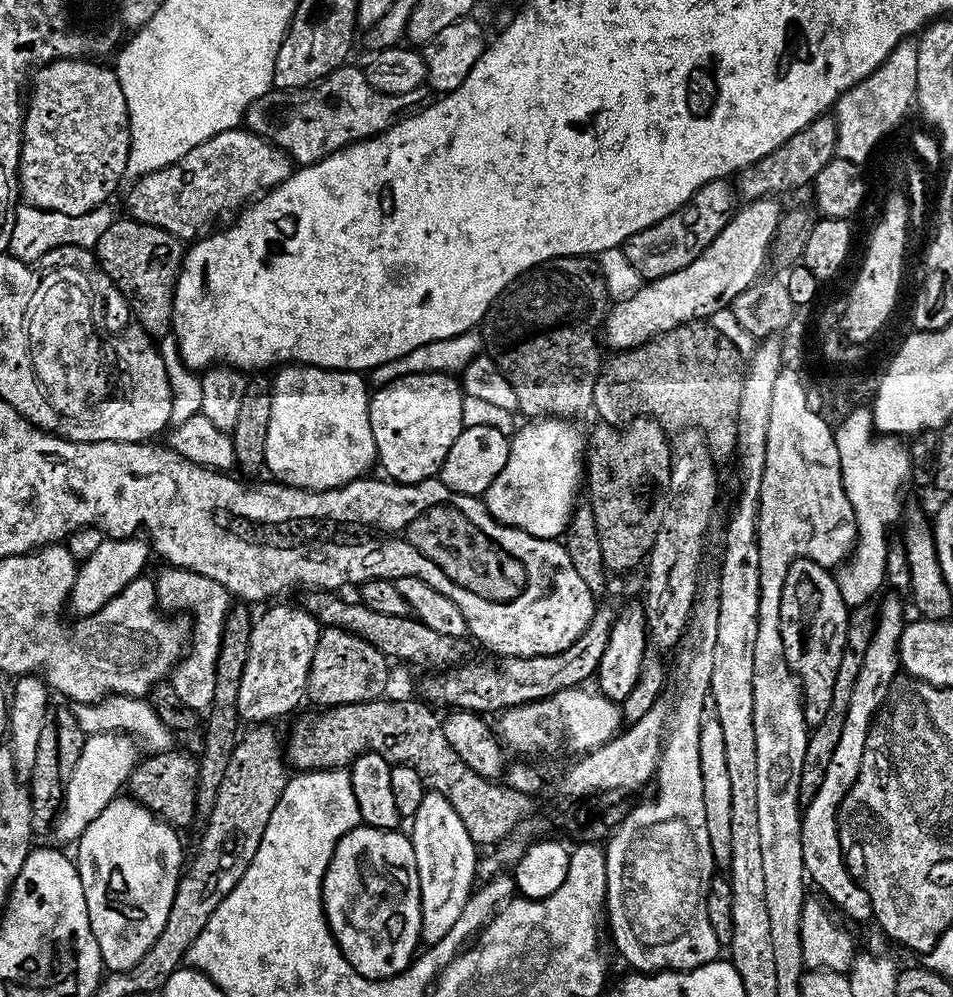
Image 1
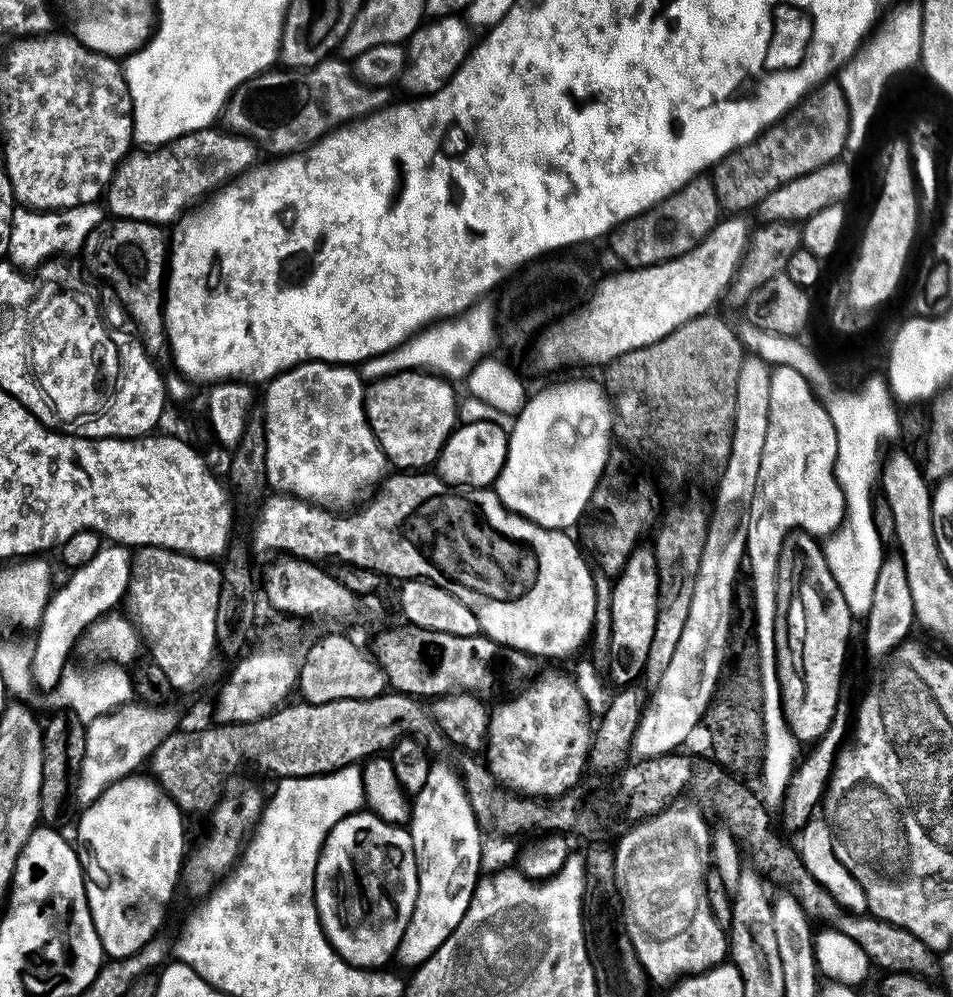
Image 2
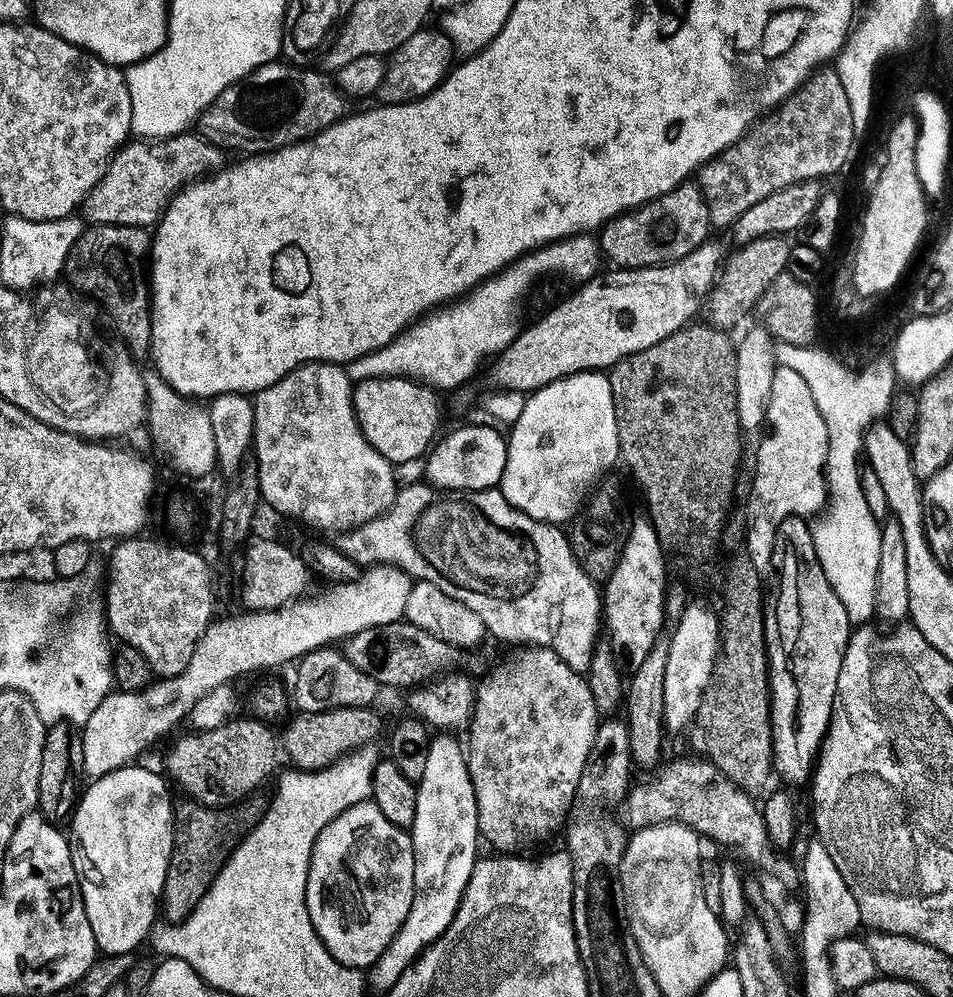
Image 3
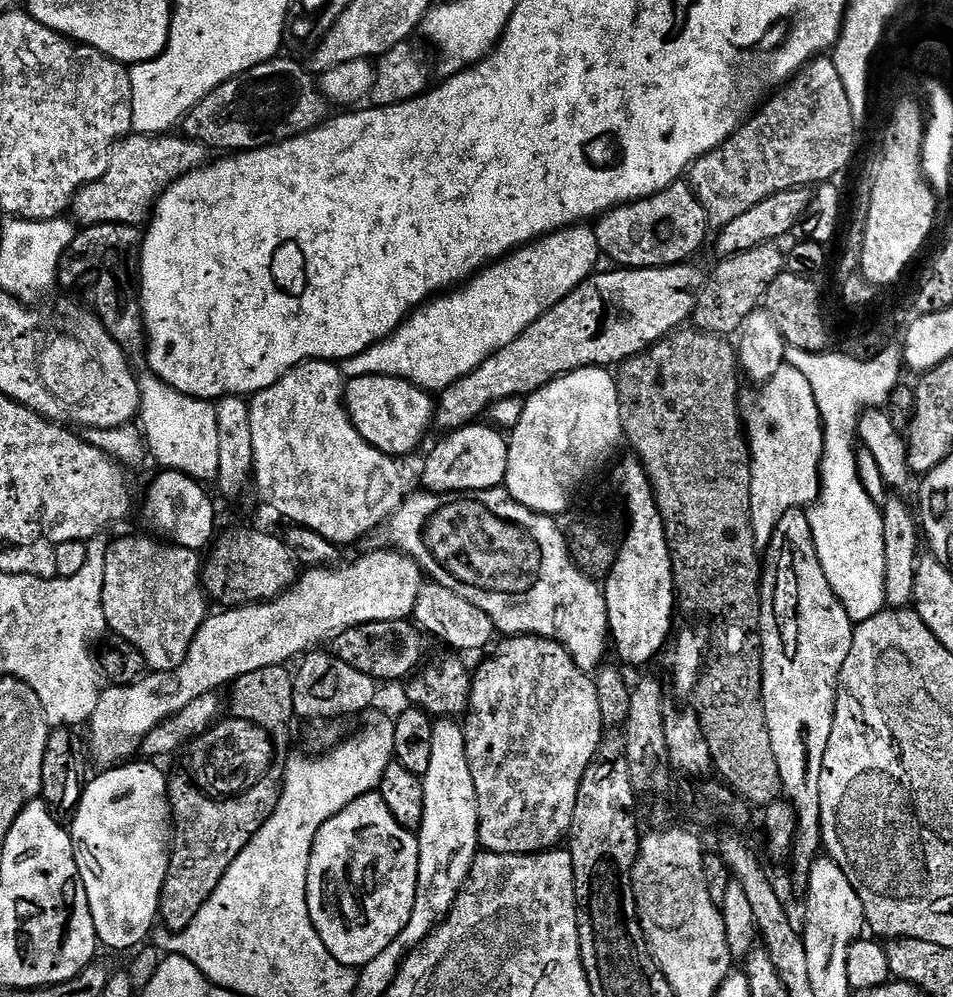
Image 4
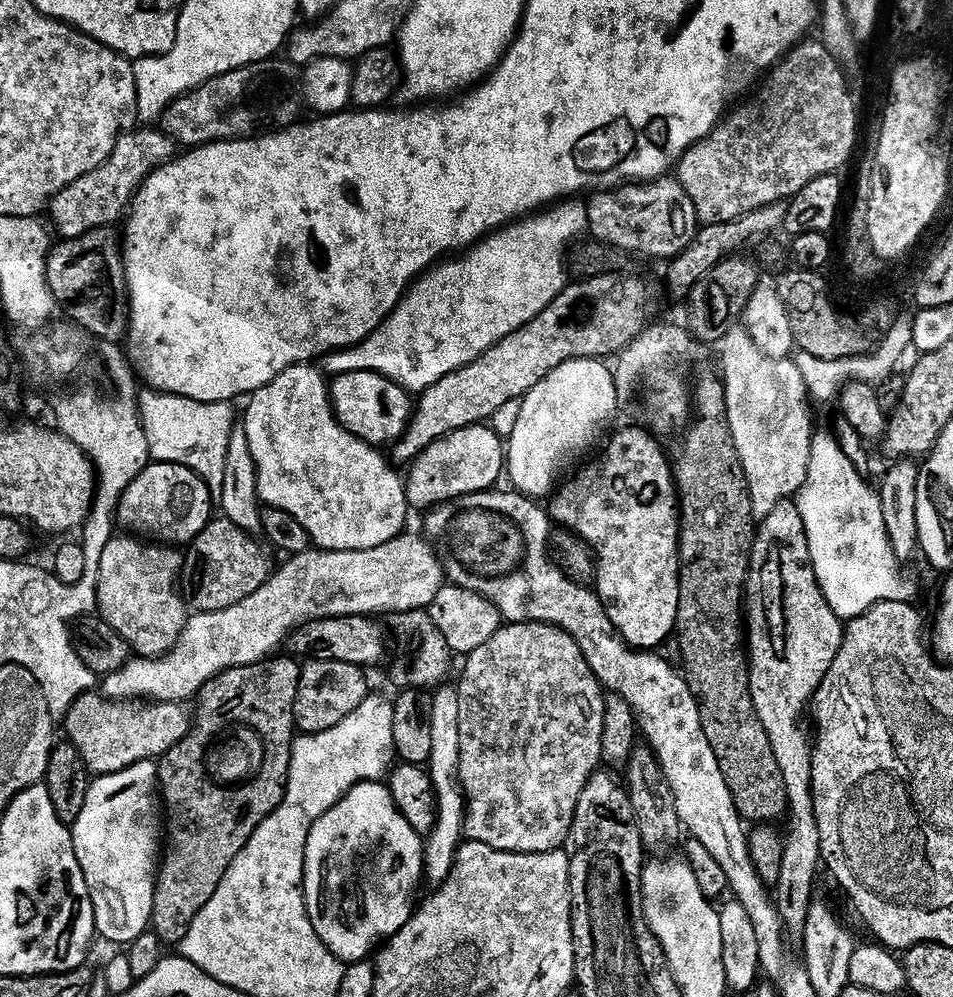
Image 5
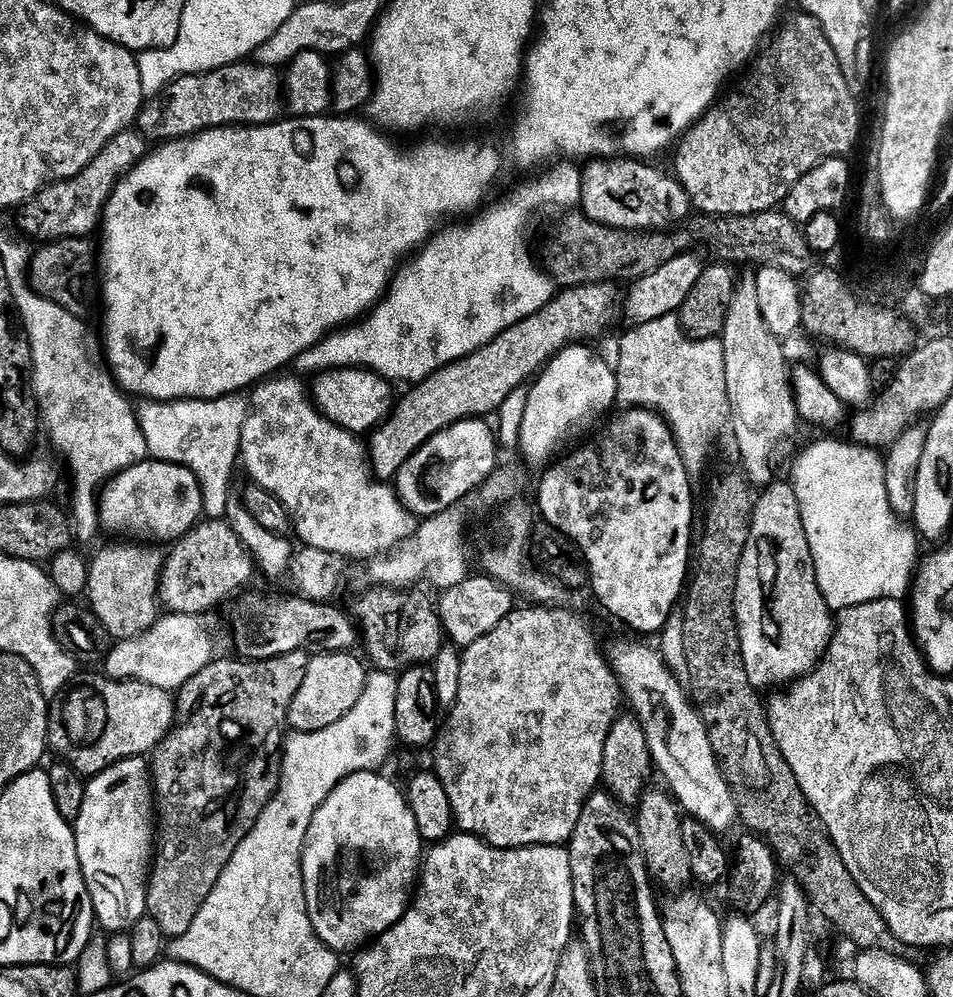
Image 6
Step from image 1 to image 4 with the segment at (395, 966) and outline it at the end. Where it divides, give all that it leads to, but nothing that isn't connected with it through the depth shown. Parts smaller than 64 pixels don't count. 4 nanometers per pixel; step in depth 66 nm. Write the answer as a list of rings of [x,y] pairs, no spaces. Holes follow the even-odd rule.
[[[373,790],[350,802],[318,830],[308,867],[310,918],[339,964],[359,970],[373,961],[410,922],[418,887],[417,833],[404,828]]]

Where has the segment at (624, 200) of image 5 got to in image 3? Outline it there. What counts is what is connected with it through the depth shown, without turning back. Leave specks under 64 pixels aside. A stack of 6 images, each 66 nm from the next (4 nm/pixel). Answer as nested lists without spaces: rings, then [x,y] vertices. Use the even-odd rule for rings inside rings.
[[[685,182],[666,194],[662,203],[653,203],[635,215],[614,220],[603,229],[604,237],[599,237],[598,243],[603,255],[607,259],[609,256],[617,269],[663,268],[665,264],[677,264],[709,243],[708,231],[713,228],[708,203],[699,183]]]

